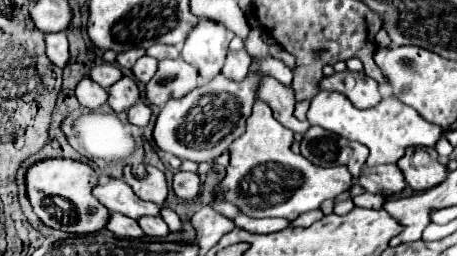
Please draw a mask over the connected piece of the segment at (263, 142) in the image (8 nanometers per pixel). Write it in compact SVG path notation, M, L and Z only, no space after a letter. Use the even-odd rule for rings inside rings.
M257 100L253 106L253 114L247 118L247 132L233 142L229 148L231 162L227 166L225 178L215 186L213 196L223 196L225 202L231 202L239 208L241 214L251 216L251 218L287 218L295 220L297 216L317 210L325 200L339 196L341 192L347 190L351 184L351 174L347 172L345 166L333 166L333 168L321 168L305 160L301 154L291 152L291 142L293 142L293 132L283 128L275 118L271 108Z

